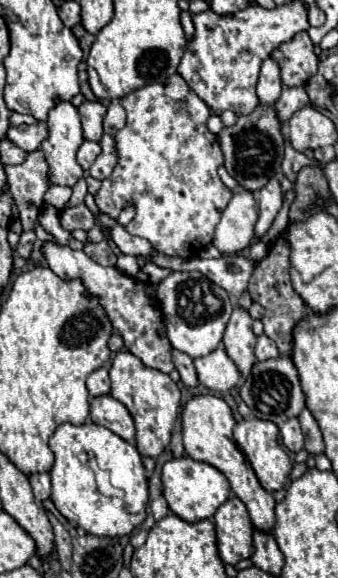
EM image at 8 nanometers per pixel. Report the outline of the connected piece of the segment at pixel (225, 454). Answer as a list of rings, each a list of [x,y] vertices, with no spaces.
[[[215,395],[193,397],[193,399],[185,405],[181,417],[183,417],[183,445],[185,445],[185,453],[187,453],[191,459],[195,459],[195,461],[209,463],[209,465],[213,465],[215,469],[219,469],[219,471],[229,479],[233,493],[245,503],[253,527],[255,527],[255,529],[261,529],[263,533],[271,533],[271,529],[273,529],[273,525],[275,525],[275,499],[273,499],[271,493],[267,493],[267,491],[259,485],[259,481],[257,481],[257,477],[255,477],[255,473],[253,473],[249,461],[245,459],[245,455],[237,449],[237,445],[235,445],[235,441],[233,441],[233,433],[231,433],[231,431],[233,431],[235,419],[233,419],[233,413],[231,413],[229,405],[227,405],[223,399],[215,397]]]

